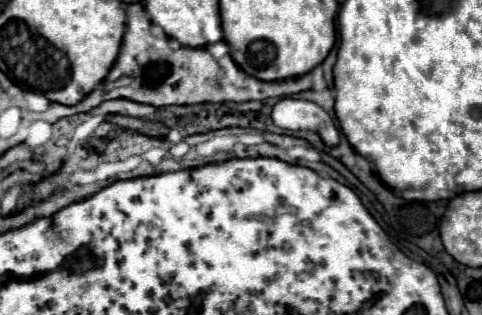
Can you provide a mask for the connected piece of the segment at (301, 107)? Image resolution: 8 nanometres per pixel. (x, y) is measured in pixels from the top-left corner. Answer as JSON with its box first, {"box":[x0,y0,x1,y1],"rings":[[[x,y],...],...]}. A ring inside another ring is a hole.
{"box":[272,98,338,146],"rings":[[[282,98],[274,110],[272,120],[276,126],[286,130],[312,130],[322,136],[328,146],[338,144],[338,130],[332,118],[314,102],[298,100],[298,98]]]}

